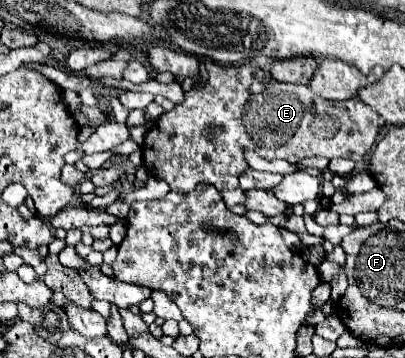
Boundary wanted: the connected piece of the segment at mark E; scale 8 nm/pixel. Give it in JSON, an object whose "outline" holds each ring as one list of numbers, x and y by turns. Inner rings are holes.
{"outline":[[215,61,205,63,209,81,203,89,191,89,185,93,185,101,171,111,163,113,159,121,149,129,143,141,143,161,145,169,157,177,167,181,167,185,175,191,189,193,197,183,211,183,219,189,225,203,229,207,245,203,245,191,239,187,239,175,249,169,243,149,257,151,263,159,285,159,289,163,301,163,305,157,339,157,353,159,355,163,365,161,369,155,377,133,381,129,379,115,369,109,359,99,349,99,345,103,331,103,315,95,305,85,277,83,271,75,267,75,261,67,251,63,245,65,217,65],[207,125,219,125,223,131,215,139,205,137]]}

